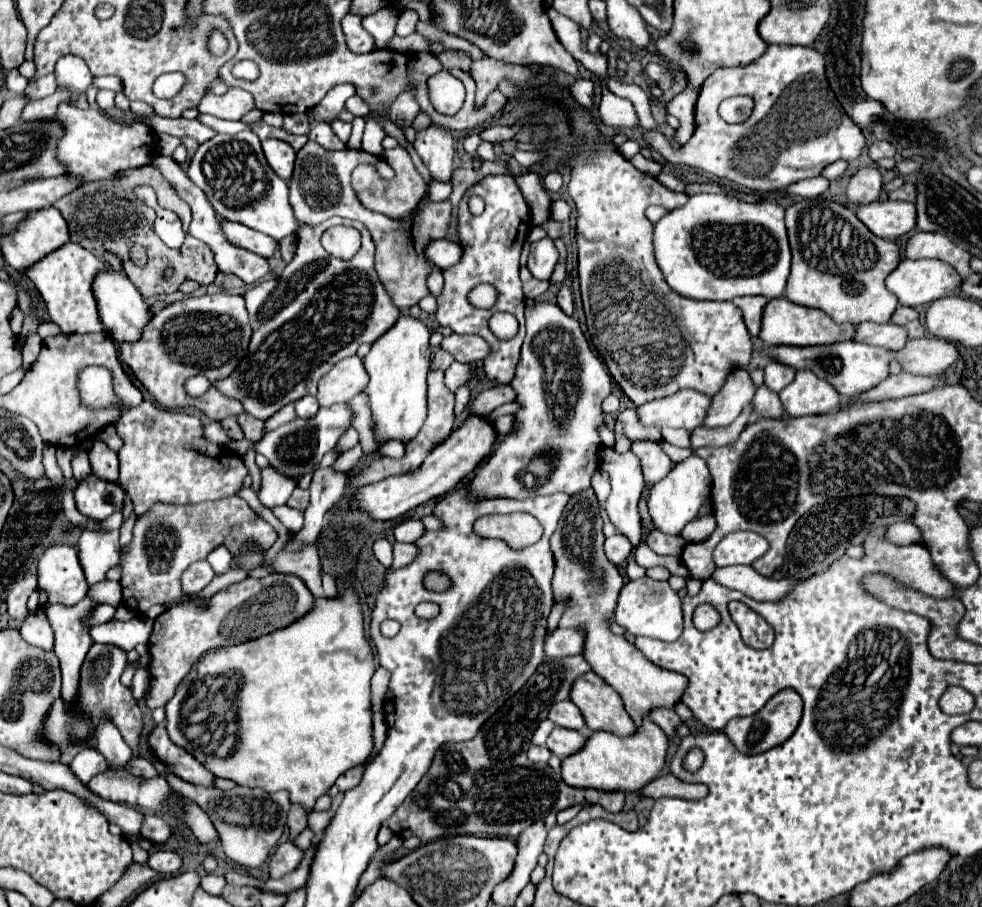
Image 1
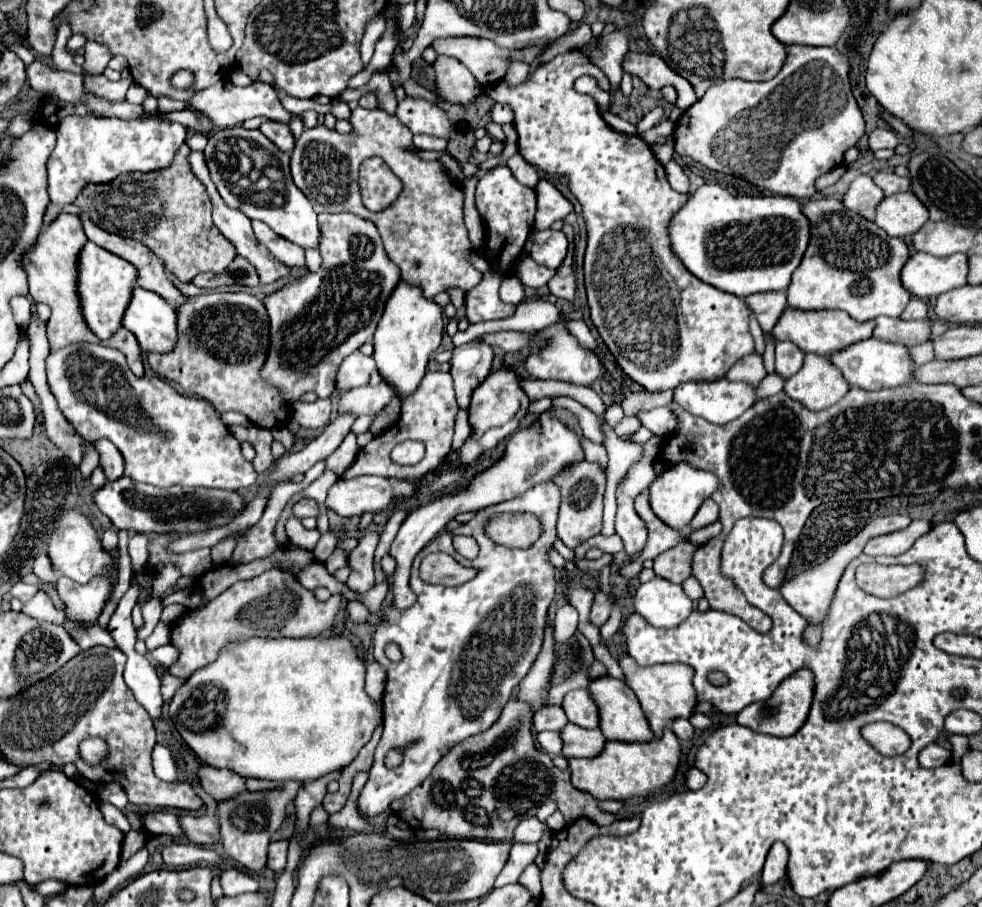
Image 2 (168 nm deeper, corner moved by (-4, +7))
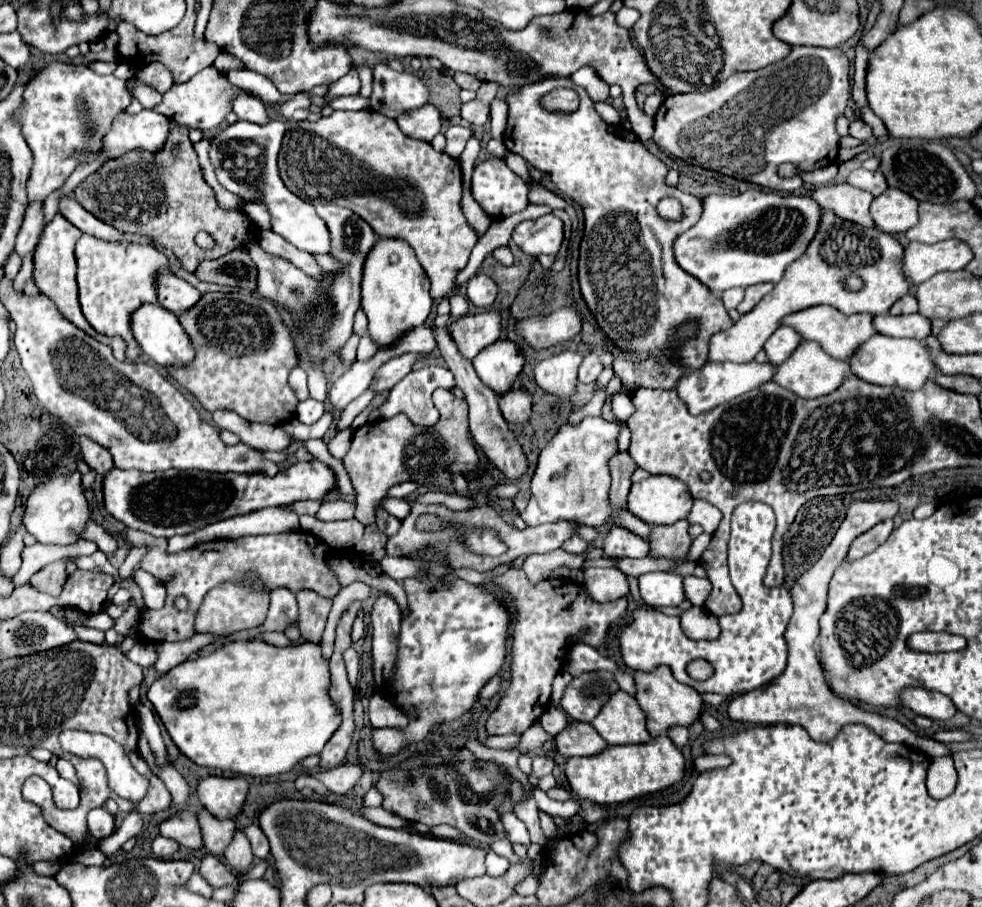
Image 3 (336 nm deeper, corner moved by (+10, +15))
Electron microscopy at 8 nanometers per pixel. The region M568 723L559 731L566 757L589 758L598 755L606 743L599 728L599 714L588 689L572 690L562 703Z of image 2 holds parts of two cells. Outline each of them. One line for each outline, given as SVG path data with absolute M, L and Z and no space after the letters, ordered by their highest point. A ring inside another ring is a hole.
M588 689L572 690L565 695L562 703L570 723L588 729L599 728L599 714Z
M570 722L559 733L564 741L566 757L594 757L602 751L607 741L600 728L588 729Z

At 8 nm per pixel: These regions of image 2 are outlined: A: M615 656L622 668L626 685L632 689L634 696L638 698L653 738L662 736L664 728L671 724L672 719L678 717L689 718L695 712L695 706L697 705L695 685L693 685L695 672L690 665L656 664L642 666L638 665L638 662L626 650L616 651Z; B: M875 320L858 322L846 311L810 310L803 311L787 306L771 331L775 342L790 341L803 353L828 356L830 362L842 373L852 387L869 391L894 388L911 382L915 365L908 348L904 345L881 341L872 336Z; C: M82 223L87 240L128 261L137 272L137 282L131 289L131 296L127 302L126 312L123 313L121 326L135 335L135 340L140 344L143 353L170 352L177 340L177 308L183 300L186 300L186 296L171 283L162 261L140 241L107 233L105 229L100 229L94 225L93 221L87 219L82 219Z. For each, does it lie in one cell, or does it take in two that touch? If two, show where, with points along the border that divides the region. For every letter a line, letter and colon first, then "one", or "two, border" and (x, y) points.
A: one
B: two, border (871, 336), (847, 344), (828, 356)
C: two, border (136, 285), (153, 290), (176, 308)

